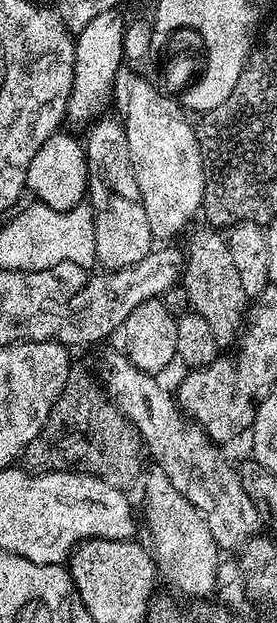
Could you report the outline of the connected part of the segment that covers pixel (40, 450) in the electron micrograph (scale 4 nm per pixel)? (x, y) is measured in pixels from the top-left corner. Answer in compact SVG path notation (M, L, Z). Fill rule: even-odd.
M78 365L71 366L68 381L48 413L48 421L27 445L25 466L31 472L79 471L103 479L109 487L130 489L143 474L144 444L138 430L118 411L97 378Z

